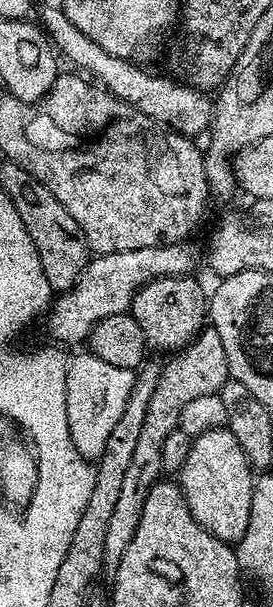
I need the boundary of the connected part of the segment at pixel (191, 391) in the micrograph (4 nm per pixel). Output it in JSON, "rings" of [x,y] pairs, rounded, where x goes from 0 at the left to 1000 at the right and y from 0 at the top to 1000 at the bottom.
{"rings":[[[747,537],[681,573],[637,582],[615,593],[626,595],[608,595],[590,623],[575,626],[575,643],[560,643],[560,656],[546,656],[546,675],[531,675],[531,695],[516,700],[502,736],[487,741],[487,756],[473,759],[429,834],[399,853],[399,873],[385,878],[377,934],[407,946],[429,939],[429,932],[443,932],[443,918],[473,893],[487,893],[487,878],[502,873],[502,860],[516,860],[516,840],[531,840],[546,807],[601,783],[590,735],[604,735],[604,722],[619,722],[619,715],[634,715],[634,708],[656,702],[663,675],[678,675],[689,662],[711,662],[747,649],[802,647],[846,618],[810,550],[769,537]]]}

